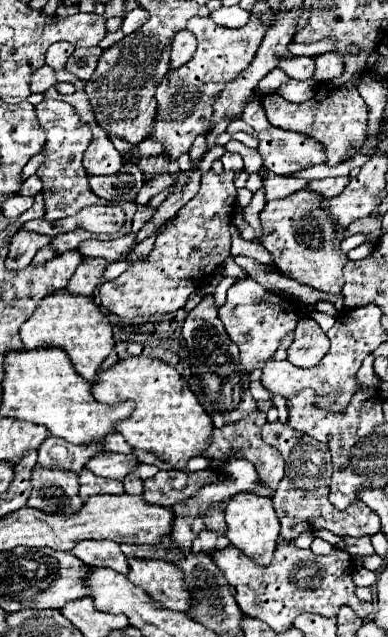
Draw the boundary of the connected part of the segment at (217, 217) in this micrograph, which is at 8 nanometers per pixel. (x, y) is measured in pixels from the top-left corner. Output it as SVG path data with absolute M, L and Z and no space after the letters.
M208 171L202 177L200 191L194 199L190 199L174 217L170 225L166 225L154 241L154 249L148 255L146 261L134 263L128 267L118 279L106 281L100 287L100 301L104 307L108 307L114 315L118 317L148 317L148 315L164 315L164 313L174 313L186 305L186 299L198 289L196 279L208 273L214 273L220 269L220 265L226 261L230 255L230 221L236 211L236 187L234 187L234 173L224 171L224 173L214 173Z

